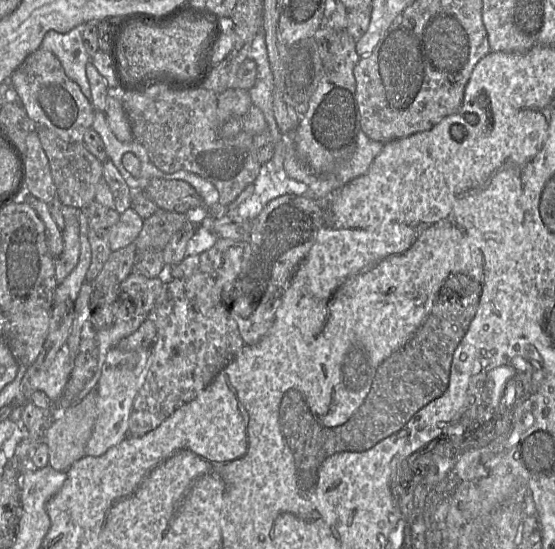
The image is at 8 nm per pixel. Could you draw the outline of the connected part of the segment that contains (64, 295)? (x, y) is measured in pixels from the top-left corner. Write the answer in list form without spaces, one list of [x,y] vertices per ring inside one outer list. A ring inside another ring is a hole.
[[[84,211],[78,213],[80,253],[78,263],[72,272],[55,288],[54,303],[75,302],[82,284],[86,281],[86,272],[91,262],[91,247],[88,240],[88,219]]]

